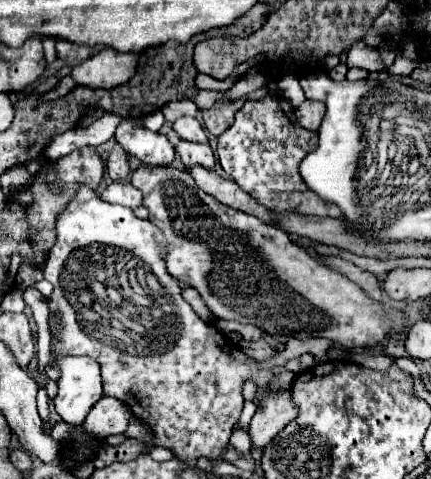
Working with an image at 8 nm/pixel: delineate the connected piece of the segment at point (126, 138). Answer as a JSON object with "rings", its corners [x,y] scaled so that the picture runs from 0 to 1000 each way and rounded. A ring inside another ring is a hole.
{"rings":[[[306,253],[278,257],[269,269],[269,294],[334,344],[394,344],[404,336],[404,307],[376,278],[311,265]]]}

